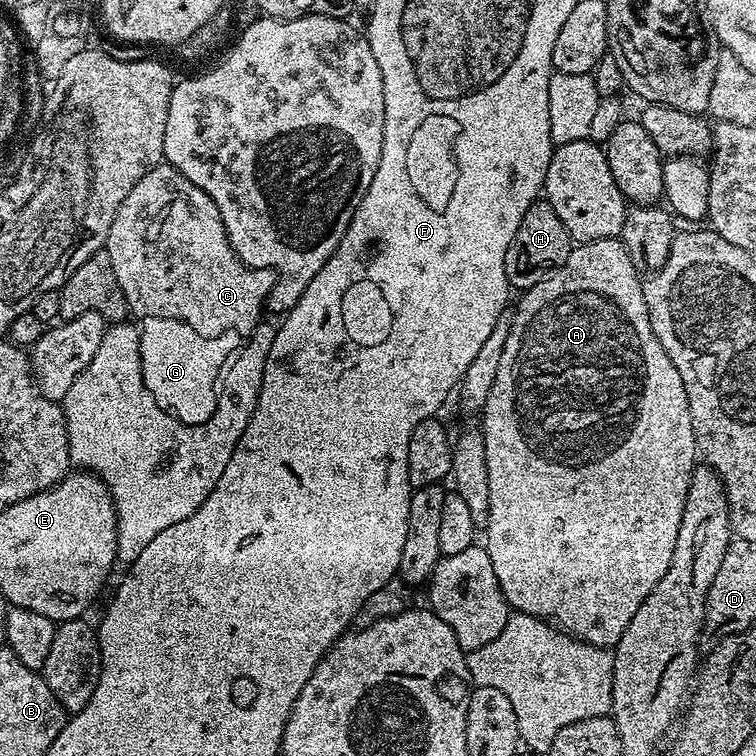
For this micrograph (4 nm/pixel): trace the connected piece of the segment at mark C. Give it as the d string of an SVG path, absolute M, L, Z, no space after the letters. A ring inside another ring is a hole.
M161 162L149 168L148 173L134 186L134 190L130 190L130 194L126 194L122 206L118 206L118 214L114 214L114 222L110 226L110 234L106 241L106 251L110 254L110 262L114 265L114 278L118 278L118 286L122 286L122 294L126 298L129 313L133 317L174 318L194 326L198 330L198 334L203 336L223 336L237 334L236 332L251 333L252 329L261 323L260 311L262 313L265 311L268 295L272 293L272 285L276 282L276 274L269 268L248 268L240 261L238 254L234 254L226 230L222 226L218 206L214 206L212 199L202 190L198 190L198 186L194 186L194 182L190 182L190 178L186 178L181 172L174 170L167 162Z

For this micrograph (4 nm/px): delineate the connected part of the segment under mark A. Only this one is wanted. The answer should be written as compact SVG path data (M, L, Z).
M619 238L577 243L561 268L555 268L549 276L542 278L542 282L527 289L521 296L524 297L516 312L511 313L512 325L502 350L502 362L498 362L494 386L490 386L482 409L486 474L490 474L488 537L485 540L483 537L482 547L490 554L494 575L498 578L498 586L502 586L509 609L547 620L575 639L611 649L622 638L626 626L630 626L630 618L638 614L638 606L646 602L650 590L662 582L662 574L670 570L670 558L674 558L674 542L678 542L686 490L698 463L686 386L682 386L682 374L674 370L670 354L662 350L662 342L658 342L650 326L641 273Z

